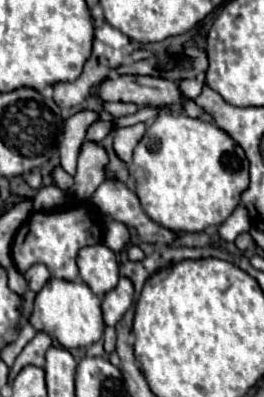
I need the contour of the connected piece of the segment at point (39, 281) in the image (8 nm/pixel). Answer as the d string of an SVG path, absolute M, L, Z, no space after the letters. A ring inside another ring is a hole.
M34 264L34 266L30 266L30 270L24 272L24 278L26 278L30 290L38 292L46 284L46 280L50 278L50 272L44 264Z

